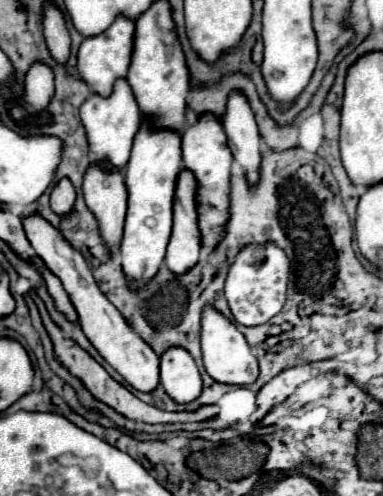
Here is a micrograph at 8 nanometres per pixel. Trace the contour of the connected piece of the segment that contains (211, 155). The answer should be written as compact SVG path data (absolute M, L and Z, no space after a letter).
M212 113L198 115L198 121L182 133L182 157L184 167L190 169L198 181L198 225L202 231L202 243L214 247L224 237L224 225L228 221L228 191L230 191L230 169L232 151L226 143L226 133L218 117Z

